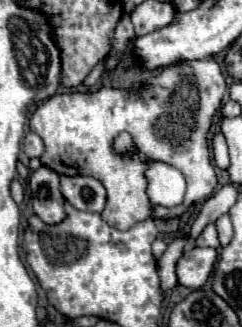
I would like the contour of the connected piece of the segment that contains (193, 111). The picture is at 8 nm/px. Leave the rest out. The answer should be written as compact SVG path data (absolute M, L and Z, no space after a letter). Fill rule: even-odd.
M212 58L180 62L146 80L140 92L126 88L100 88L96 92L54 94L36 108L30 118L30 130L36 132L46 146L40 162L56 170L56 160L60 160L76 174L100 180L108 192L102 218L116 230L128 230L148 218L172 220L182 216L194 202L200 202L214 192L218 176L210 162L206 136L212 118L222 104L224 92L224 74ZM120 132L132 136L136 146L134 154L120 156L114 152L114 140ZM148 162L166 162L184 174L188 188L180 206L152 206L146 194Z

